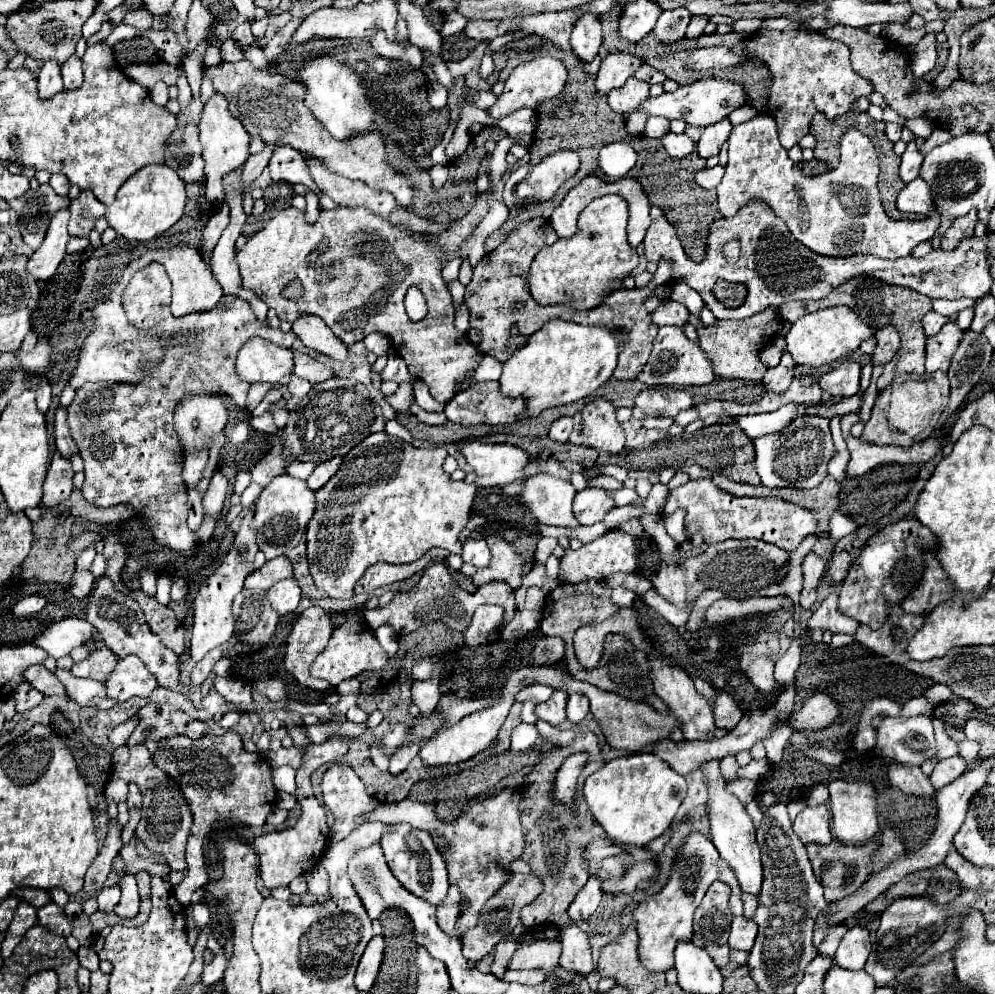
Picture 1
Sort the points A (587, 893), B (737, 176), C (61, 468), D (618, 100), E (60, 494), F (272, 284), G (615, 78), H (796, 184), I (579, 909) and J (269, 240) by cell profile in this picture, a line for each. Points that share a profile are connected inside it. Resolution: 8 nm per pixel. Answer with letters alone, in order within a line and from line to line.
A I
B H
C E
D
F J
G

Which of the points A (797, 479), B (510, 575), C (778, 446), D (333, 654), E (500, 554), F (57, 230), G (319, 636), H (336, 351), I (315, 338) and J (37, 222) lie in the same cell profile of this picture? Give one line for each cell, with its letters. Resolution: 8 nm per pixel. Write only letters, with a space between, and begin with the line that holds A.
A C
B E
D
F
G
H I
J

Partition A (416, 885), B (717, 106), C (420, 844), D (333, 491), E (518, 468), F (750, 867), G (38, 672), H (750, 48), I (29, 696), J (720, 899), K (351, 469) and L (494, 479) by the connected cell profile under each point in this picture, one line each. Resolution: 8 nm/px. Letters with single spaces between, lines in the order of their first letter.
A C
B
D K
E L
F
G
H
I
J

